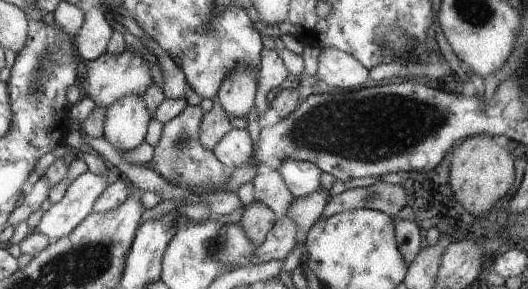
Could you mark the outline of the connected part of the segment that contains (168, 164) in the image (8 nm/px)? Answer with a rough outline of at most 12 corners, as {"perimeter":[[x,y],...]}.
{"perimeter":[[188,104],[164,124],[146,167],[178,186],[222,187],[230,180],[201,143],[205,114]]}

